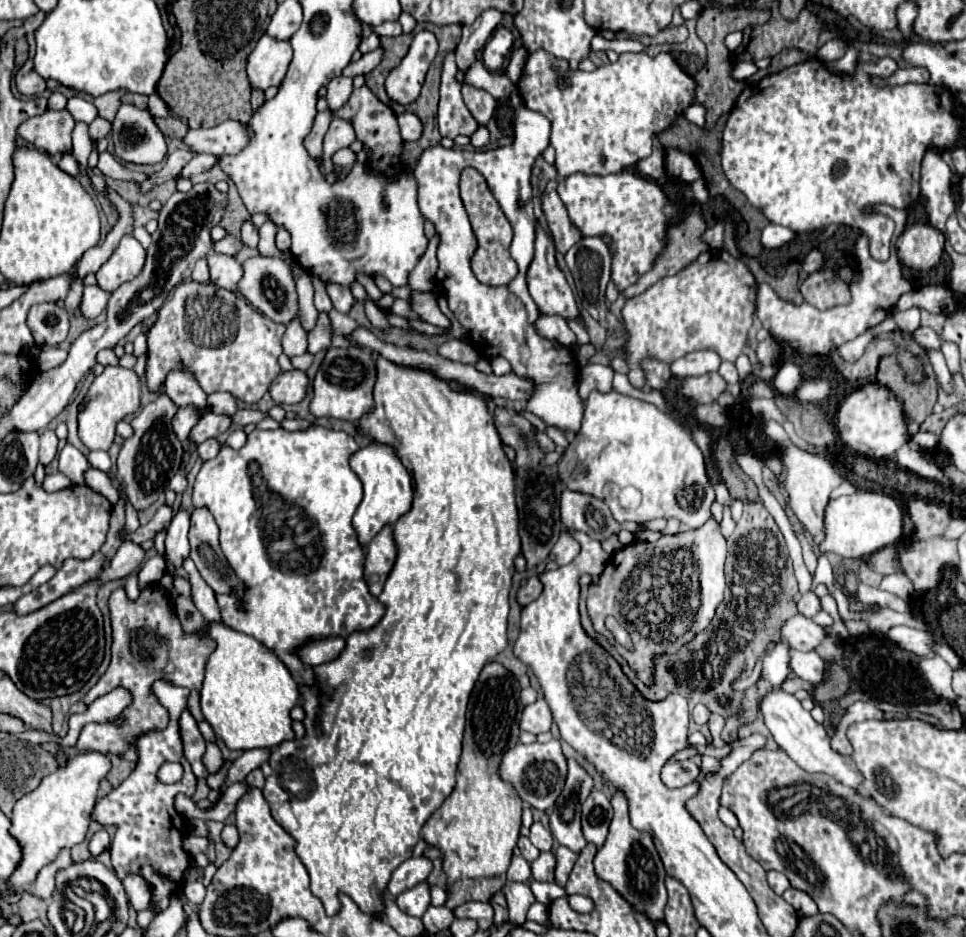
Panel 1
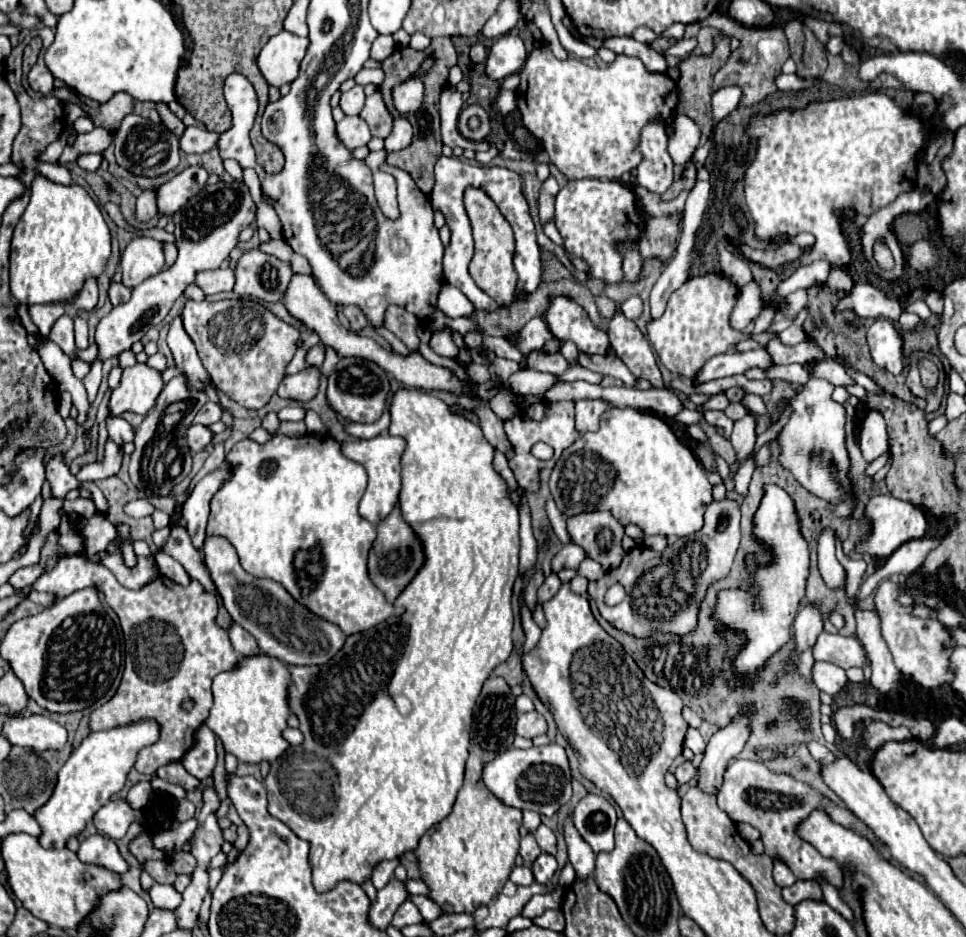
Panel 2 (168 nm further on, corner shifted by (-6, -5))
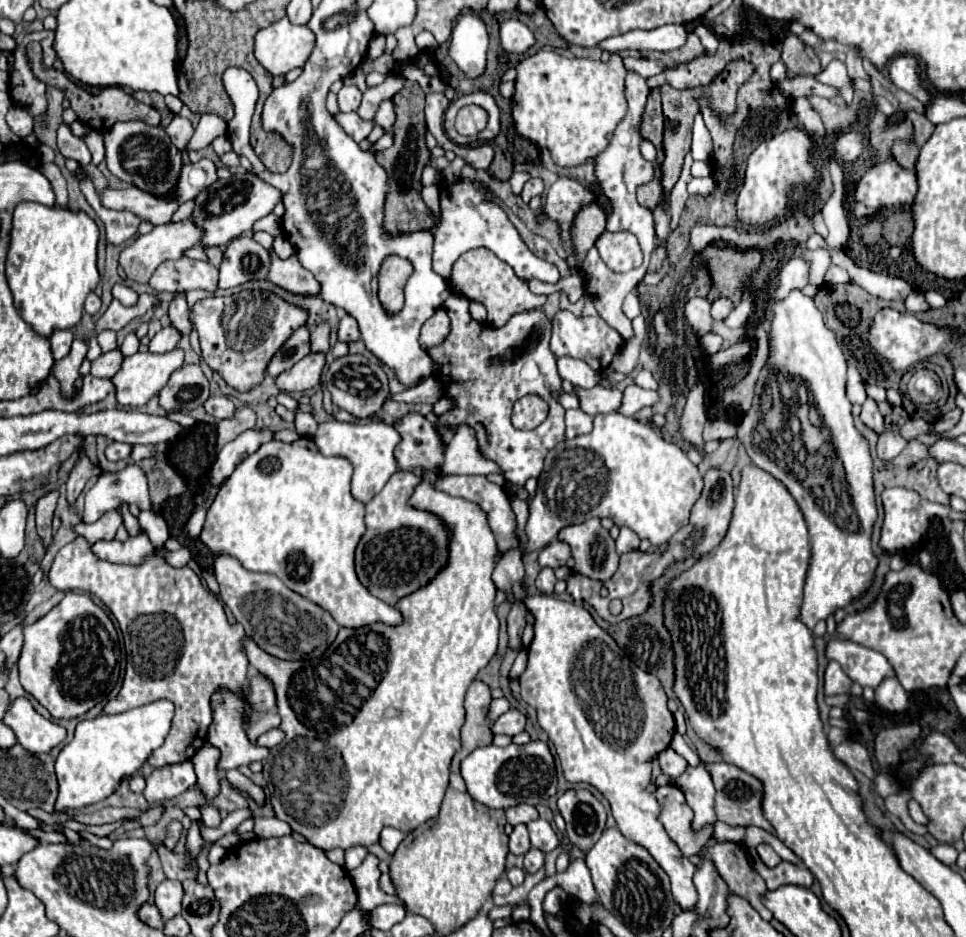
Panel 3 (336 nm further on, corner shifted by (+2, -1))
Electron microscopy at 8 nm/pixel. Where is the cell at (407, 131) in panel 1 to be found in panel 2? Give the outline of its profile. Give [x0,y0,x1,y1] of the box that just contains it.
[386,117,412,151]

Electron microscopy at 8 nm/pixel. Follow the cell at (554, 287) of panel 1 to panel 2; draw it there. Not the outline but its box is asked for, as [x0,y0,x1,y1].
[546,297,610,355]

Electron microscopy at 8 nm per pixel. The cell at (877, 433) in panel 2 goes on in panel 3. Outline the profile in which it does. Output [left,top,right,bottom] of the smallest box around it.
[860,399,886,433]

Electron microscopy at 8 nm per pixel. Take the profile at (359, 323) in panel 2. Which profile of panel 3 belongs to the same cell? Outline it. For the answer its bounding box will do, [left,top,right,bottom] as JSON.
[338,315,360,341]

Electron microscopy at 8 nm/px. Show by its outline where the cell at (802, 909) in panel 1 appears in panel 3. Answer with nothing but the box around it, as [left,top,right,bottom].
[748,849,814,891]

